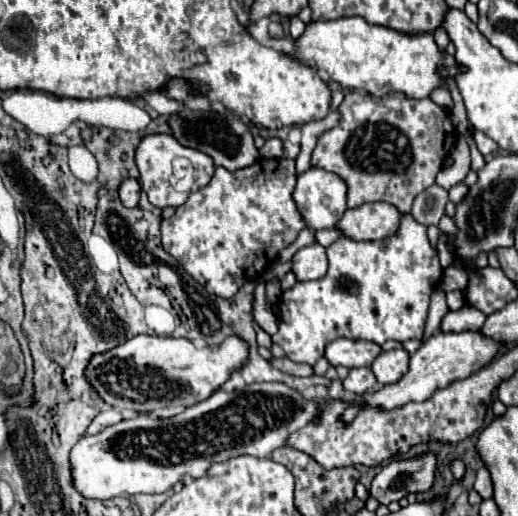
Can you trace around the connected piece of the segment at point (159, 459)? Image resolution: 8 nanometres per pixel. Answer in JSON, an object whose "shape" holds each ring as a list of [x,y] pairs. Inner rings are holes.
{"shape":[[[262,382],[248,384],[244,392],[216,392],[212,398],[186,408],[184,412],[170,416],[170,420],[158,420],[150,414],[138,414],[130,420],[122,420],[114,426],[108,426],[100,434],[84,436],[70,454],[72,460],[72,478],[76,490],[86,498],[116,498],[120,494],[156,494],[168,492],[176,482],[186,474],[200,478],[212,464],[226,462],[230,458],[252,454],[256,458],[270,458],[270,454],[282,446],[296,430],[304,428],[308,422],[318,422],[320,402],[306,400],[298,390],[280,384],[280,382]]]}

